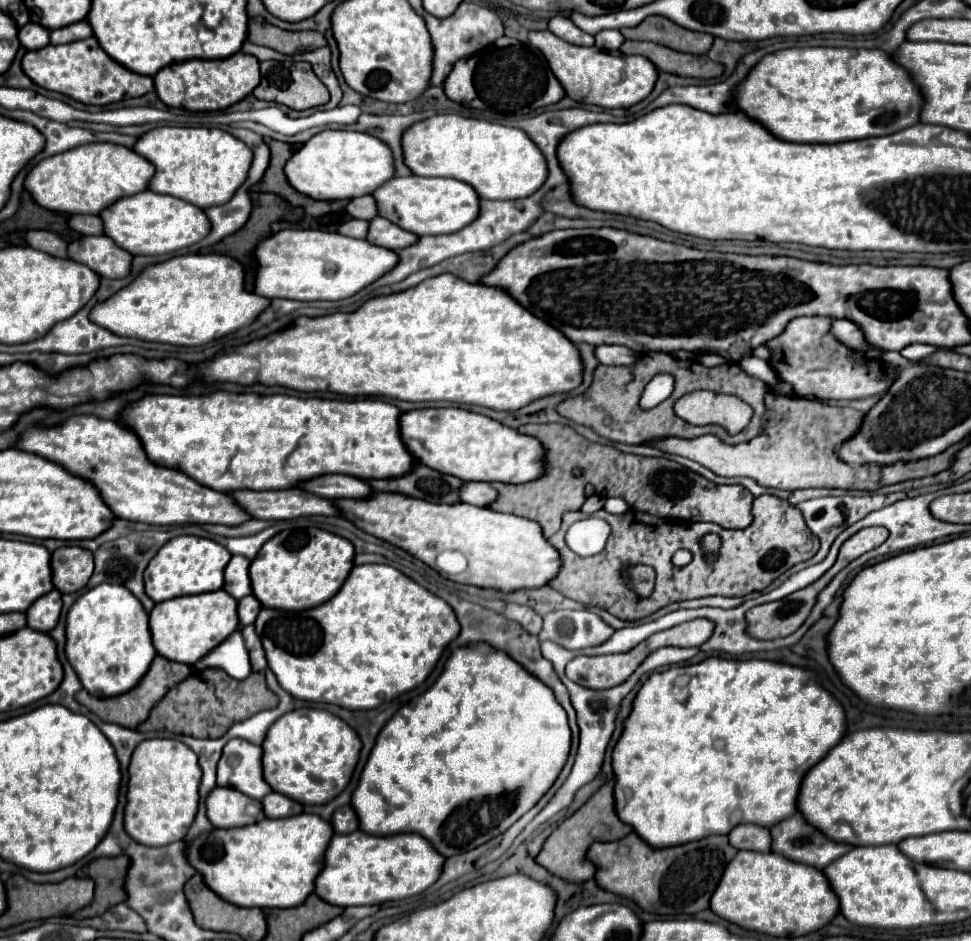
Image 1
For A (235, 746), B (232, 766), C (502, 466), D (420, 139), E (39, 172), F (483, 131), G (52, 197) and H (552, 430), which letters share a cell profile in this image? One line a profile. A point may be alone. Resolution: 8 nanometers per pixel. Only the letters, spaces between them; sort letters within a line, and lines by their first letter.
A B
C
D F
E G
H

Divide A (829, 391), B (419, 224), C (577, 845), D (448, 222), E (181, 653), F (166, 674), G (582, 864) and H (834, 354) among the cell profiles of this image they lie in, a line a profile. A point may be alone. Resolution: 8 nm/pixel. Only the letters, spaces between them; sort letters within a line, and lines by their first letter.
A H
B D
C G
E
F

